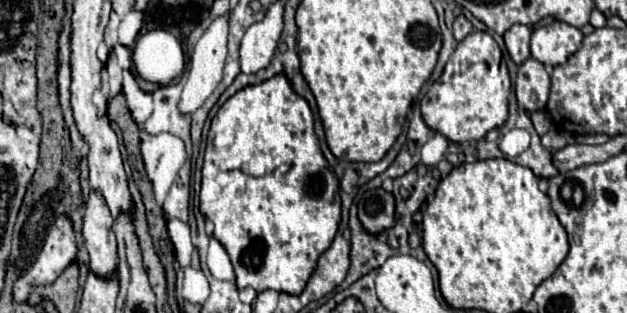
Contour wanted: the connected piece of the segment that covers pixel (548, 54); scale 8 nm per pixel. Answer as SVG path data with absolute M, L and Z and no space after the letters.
M555 20L551 24L539 26L531 36L531 56L543 64L563 64L567 58L579 50L583 34L579 28Z

